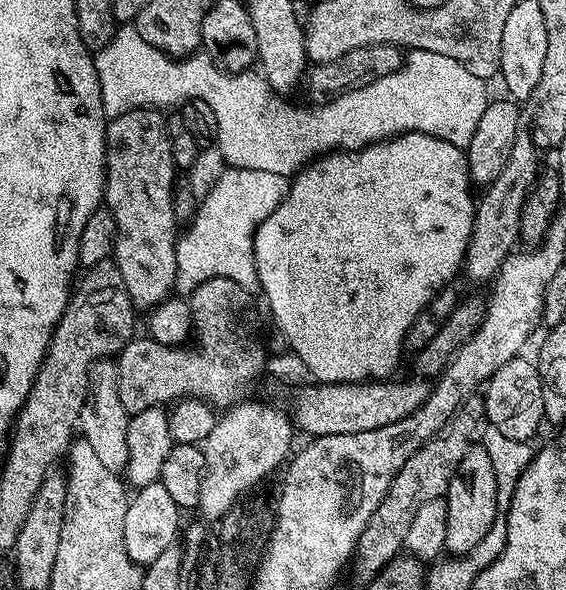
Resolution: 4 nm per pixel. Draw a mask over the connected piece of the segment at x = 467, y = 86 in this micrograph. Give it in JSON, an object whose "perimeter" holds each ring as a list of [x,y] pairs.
{"perimeter":[[[133,25],[118,26],[111,41],[107,41],[107,45],[96,52],[93,64],[99,77],[99,93],[106,120],[119,117],[135,107],[176,108],[187,99],[198,99],[211,108],[211,113],[215,113],[215,143],[216,146],[221,146],[221,155],[229,167],[261,169],[286,177],[296,175],[305,164],[322,155],[336,151],[358,151],[360,147],[379,143],[383,139],[392,139],[407,131],[439,137],[464,149],[471,141],[471,133],[475,133],[479,125],[479,117],[483,117],[483,109],[487,109],[491,101],[491,94],[485,88],[488,87],[486,80],[475,77],[475,73],[467,73],[467,69],[463,69],[463,65],[459,65],[455,57],[443,57],[443,53],[426,51],[409,51],[404,56],[401,67],[387,77],[379,77],[362,87],[352,87],[332,99],[308,105],[309,107],[283,103],[282,96],[273,91],[265,76],[256,70],[221,71],[204,53],[184,57],[165,55],[155,49],[155,45],[147,45],[147,41],[139,37],[136,26]]]}

